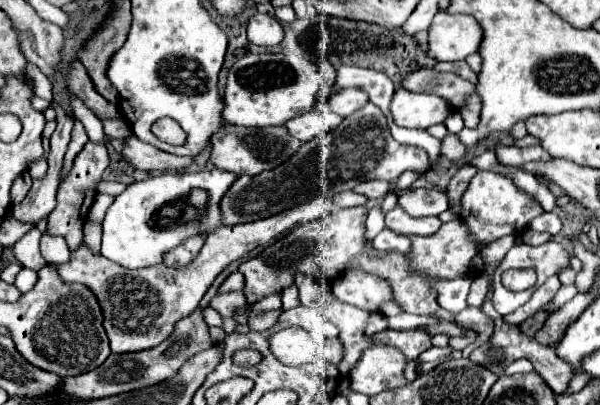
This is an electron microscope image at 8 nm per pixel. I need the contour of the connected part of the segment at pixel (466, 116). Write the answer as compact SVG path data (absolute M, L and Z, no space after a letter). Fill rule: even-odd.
M476 93L468 99L466 107L460 113L462 113L462 119L464 119L464 125L466 127L476 127L478 125L478 119L480 119L480 103L478 103Z

